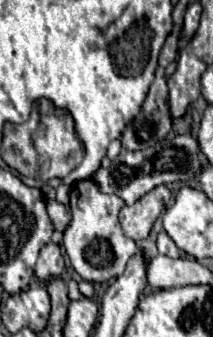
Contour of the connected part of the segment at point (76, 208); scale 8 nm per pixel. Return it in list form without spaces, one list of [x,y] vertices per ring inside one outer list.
[[[80,180],[74,184],[70,192],[72,222],[64,230],[64,250],[72,262],[72,268],[88,282],[104,282],[120,276],[126,268],[126,262],[136,252],[140,252],[136,242],[126,238],[120,228],[118,212],[122,206],[124,206],[122,198],[118,198],[116,194],[100,192],[94,180]]]

